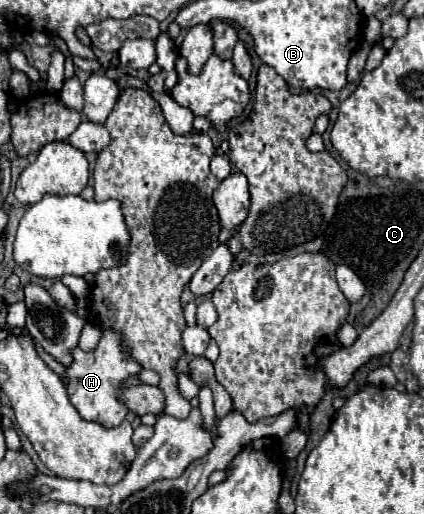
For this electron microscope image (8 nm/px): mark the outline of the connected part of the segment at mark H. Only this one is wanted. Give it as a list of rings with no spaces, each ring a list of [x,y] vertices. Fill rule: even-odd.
[[[104,330],[100,344],[94,352],[84,352],[76,348],[74,352],[74,364],[66,368],[70,384],[68,384],[68,396],[74,408],[80,412],[84,420],[96,420],[104,424],[106,428],[118,426],[126,414],[128,408],[120,404],[118,400],[118,384],[130,376],[136,376],[140,372],[140,366],[132,360],[128,352],[120,350],[120,334],[112,330]]]

